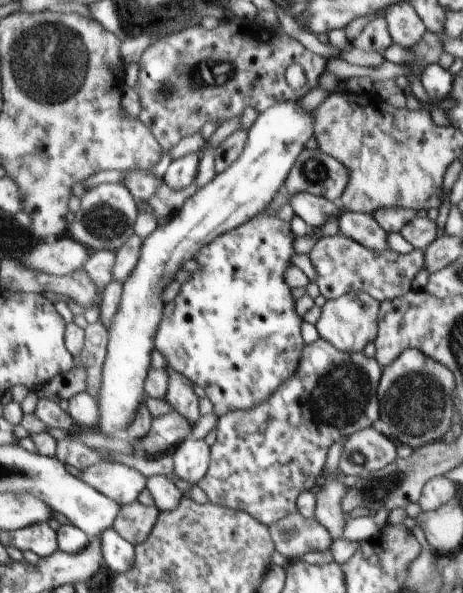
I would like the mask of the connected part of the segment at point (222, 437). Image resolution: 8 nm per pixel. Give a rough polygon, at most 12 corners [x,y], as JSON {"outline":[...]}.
{"outline":[[319,338],[218,417],[198,487],[263,525],[379,419],[381,368]]}

